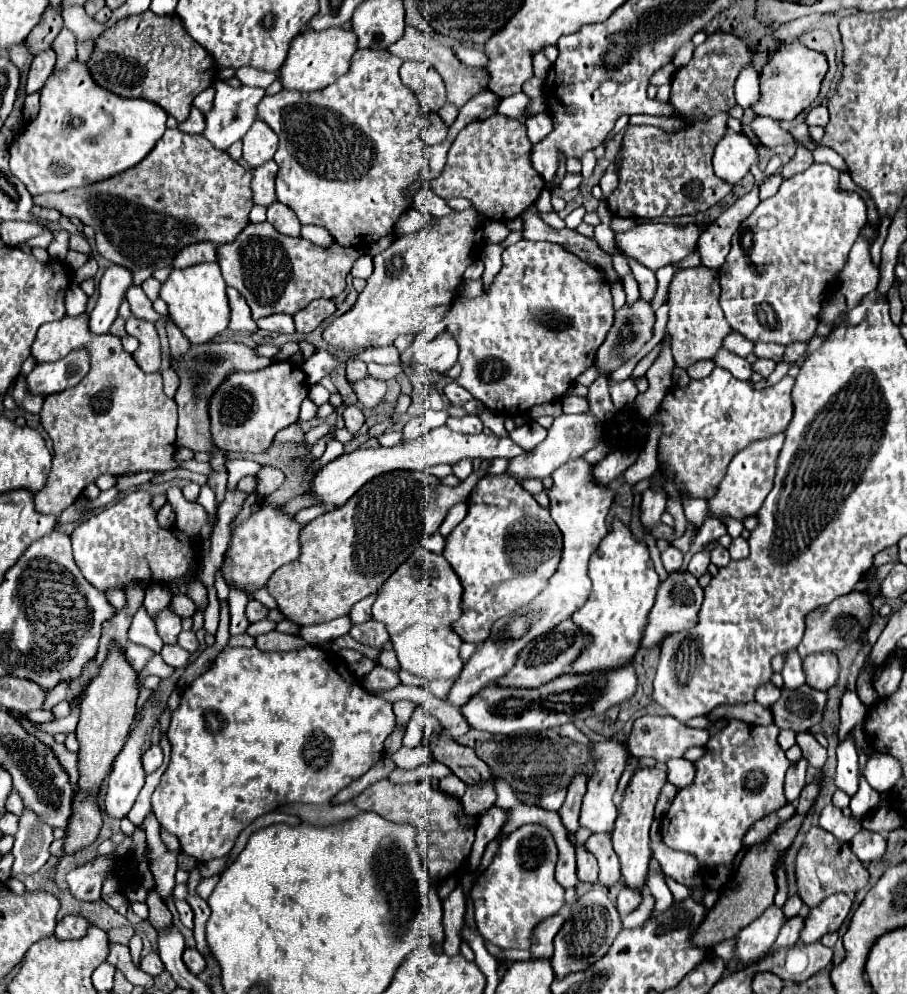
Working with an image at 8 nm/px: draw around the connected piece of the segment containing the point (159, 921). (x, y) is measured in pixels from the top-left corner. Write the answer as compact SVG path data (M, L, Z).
M156 887L154 889L148 889L148 899L146 899L146 905L150 909L150 923L154 929L162 931L162 929L170 929L172 927L172 913L168 911L164 899L158 895Z

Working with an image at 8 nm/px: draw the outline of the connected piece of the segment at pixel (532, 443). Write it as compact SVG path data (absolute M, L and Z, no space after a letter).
M526 421L524 425L516 427L516 429L510 433L510 437L512 437L514 441L518 441L520 447L524 445L524 449L532 451L538 443L542 443L542 441L546 439L546 429L544 429L540 423L536 423L536 421Z

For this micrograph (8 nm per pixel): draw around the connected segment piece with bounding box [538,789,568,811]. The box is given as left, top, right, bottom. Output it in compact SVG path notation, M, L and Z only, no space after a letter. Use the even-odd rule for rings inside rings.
M560 789L558 793L542 795L538 807L544 807L544 809L548 809L548 811L558 811L558 809L562 807L562 801L564 801L564 797L566 797L566 791L568 791L568 789Z

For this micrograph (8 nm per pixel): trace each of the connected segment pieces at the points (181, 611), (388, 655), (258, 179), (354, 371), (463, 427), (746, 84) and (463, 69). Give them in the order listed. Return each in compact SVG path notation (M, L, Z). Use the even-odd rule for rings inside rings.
M174 595L172 601L170 601L170 605L172 605L172 609L174 609L180 617L192 617L192 615L196 613L196 607L194 607L194 603L190 601L188 595Z
M382 649L380 655L378 655L378 659L376 659L376 665L380 665L380 667L388 667L388 669L392 669L392 671L398 671L398 669L400 669L400 663L398 663L396 653L394 653L392 649L390 649L390 651Z
M268 161L252 171L252 193L254 193L254 203L268 207L272 201L276 201L274 193L274 177L278 173L276 161Z
M350 361L346 365L346 379L350 383L354 383L354 381L362 381L362 377L368 377L366 363L362 363L362 361Z
M464 415L464 417L448 417L446 427L452 431L460 433L480 433L482 431L482 421L476 415Z
M748 67L736 81L736 101L742 109L748 109L754 103L758 103L758 97L760 97L760 75L756 73L754 67Z
M406 27L404 31L404 37L400 41L396 41L390 49L388 49L392 55L404 59L404 61L422 61L422 63L428 63L432 65L440 77L444 79L444 85L446 85L446 91L448 91L448 101L454 103L456 107L462 107L466 101L470 101L474 95L482 93L482 91L488 91L488 81L490 81L490 75L486 73L484 67L468 67L464 65L454 53L452 49L444 47L440 43L438 37L426 37L424 33L420 33L418 29L414 27Z

